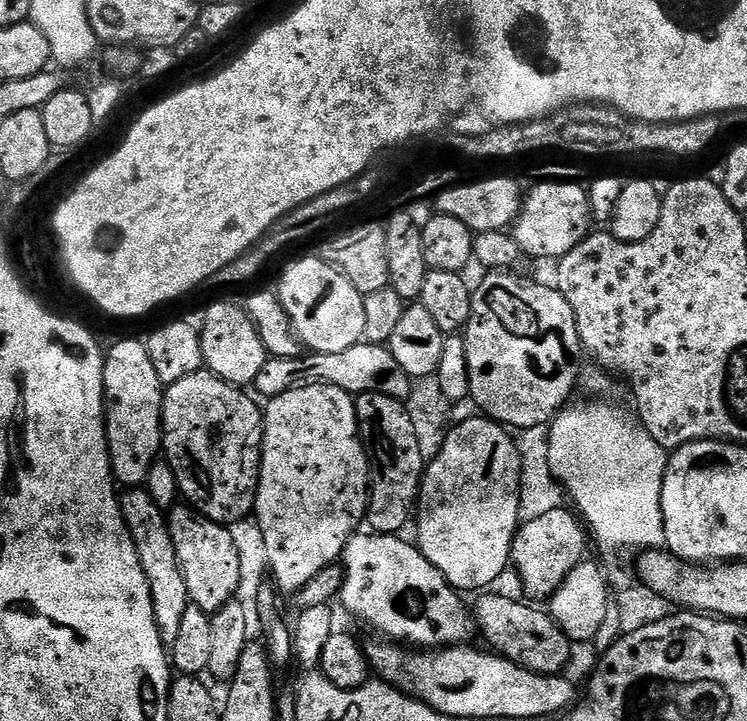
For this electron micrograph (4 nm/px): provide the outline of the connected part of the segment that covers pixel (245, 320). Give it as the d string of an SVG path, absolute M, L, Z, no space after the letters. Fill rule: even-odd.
M212 304L204 312L204 325L199 325L202 342L202 358L204 368L222 378L228 384L237 386L255 385L259 371L268 359L262 338L258 338L258 330L248 317L247 311L236 304Z

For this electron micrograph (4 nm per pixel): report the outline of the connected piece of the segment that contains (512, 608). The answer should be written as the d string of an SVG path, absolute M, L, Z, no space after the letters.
M484 594L480 601L477 602L476 608L474 604L474 624L484 635L484 640L489 649L495 655L504 657L505 660L514 662L518 666L522 666L531 672L540 672L544 676L554 676L565 671L564 667L568 664L568 659L572 656L574 644L569 640L566 633L561 630L559 625L555 623L547 611L539 612L539 607L533 606L531 603L523 602L519 604L516 600L511 600L508 596L488 596L492 594Z

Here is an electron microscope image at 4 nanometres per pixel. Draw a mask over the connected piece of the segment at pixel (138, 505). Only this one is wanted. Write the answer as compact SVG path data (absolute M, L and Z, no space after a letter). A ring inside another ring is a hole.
M140 486L129 488L120 496L120 509L138 550L138 562L142 562L146 582L150 582L150 598L154 602L154 622L158 626L158 638L162 638L165 646L170 646L178 638L178 630L190 601L186 578L182 578L182 570L178 566L178 554L174 554L174 538L170 538L168 517L150 498L148 491Z

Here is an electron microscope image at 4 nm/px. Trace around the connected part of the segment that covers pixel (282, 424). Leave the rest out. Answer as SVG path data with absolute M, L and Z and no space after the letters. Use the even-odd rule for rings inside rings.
M307 384L290 390L286 394L278 394L278 398L267 401L263 414L264 441L260 447L260 483L256 485L254 521L256 520L257 526L260 527L260 540L264 543L264 556L268 559L268 568L272 571L273 578L271 579L275 587L281 593L295 594L302 590L302 586L306 586L306 582L310 582L310 578L314 578L321 570L326 570L326 566L337 563L343 557L344 547L348 545L348 540L351 536L357 535L359 528L356 527L365 523L370 495L370 461L364 442L360 438L360 423L356 417L355 399L352 393L338 390L338 386Z

